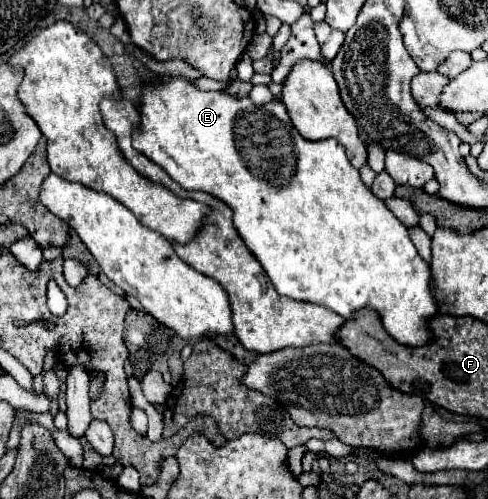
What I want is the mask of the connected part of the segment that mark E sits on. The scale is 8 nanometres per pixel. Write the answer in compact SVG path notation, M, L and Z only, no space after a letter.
M181 76L171 78L169 84L159 82L159 84L145 86L141 90L139 114L141 114L139 126L131 134L135 150L139 150L147 158L151 158L155 164L159 164L183 188L187 188L187 190L203 190L203 192L223 200L233 210L233 224L235 224L239 236L243 238L245 246L259 260L259 264L263 266L263 270L267 272L269 280L273 282L273 286L277 288L277 292L281 296L289 296L289 298L295 298L295 300L301 300L301 302L315 302L315 304L327 306L329 310L335 310L345 320L353 318L355 310L359 310L363 306L371 306L371 308L375 308L381 314L385 330L389 330L389 334L397 342L409 344L409 346L419 346L419 342L427 342L427 334L423 334L423 318L429 318L431 314L437 312L435 300L433 300L431 290L429 290L429 276L431 276L429 264L417 254L417 250L415 250L415 246L413 246L413 242L409 238L409 230L395 218L395 214L385 206L385 202L379 200L361 182L359 170L351 166L349 158L345 156L345 148L339 142L335 142L335 140L319 140L319 142L305 140L295 130L295 126L291 124L289 114L285 110L285 104L279 102L279 100L271 100L267 104L255 106L249 96L235 98L229 92L201 92L193 84L193 80L181 78Z

